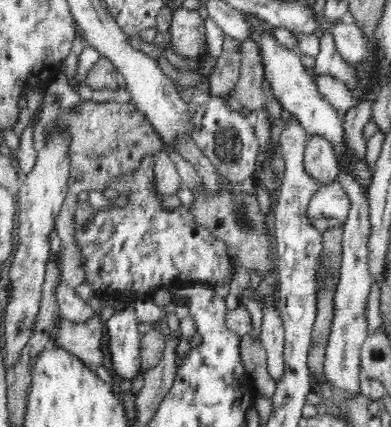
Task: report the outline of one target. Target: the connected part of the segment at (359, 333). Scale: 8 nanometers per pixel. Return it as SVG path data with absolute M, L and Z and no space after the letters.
M339 165L339 174L336 176L343 190L350 200L348 217L344 222L342 233L342 261L340 268L340 281L335 292L335 318L331 326L327 353L325 356L324 376L333 387L334 392L341 392L351 397L360 392L360 355L362 345L368 336L368 298L371 292L371 275L367 267L369 249L367 248L371 223L369 220L368 195L361 183L349 169Z

